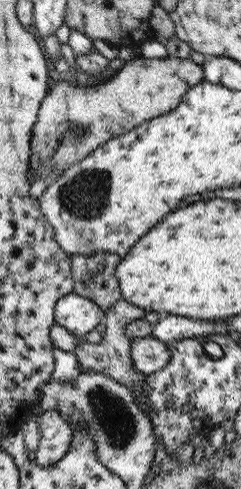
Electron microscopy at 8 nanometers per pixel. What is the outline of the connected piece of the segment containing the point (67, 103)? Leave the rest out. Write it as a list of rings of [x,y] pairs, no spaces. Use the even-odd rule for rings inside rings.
[[[168,55],[166,58],[138,57],[126,62],[109,79],[99,79],[93,86],[80,86],[61,76],[50,83],[49,94],[42,102],[31,138],[33,169],[36,182],[30,198],[39,199],[47,186],[96,147],[114,136],[133,130],[138,124],[170,113],[180,105],[192,87],[204,81],[203,68],[190,58]],[[50,157],[50,164],[45,160]]]

